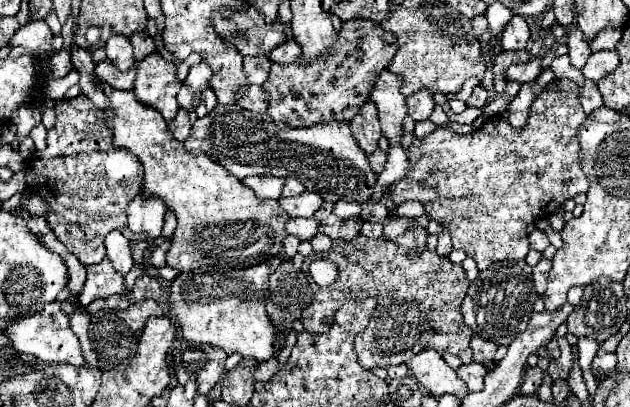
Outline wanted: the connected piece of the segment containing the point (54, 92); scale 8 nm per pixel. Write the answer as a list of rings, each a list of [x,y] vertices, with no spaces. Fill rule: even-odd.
[[[72,69],[68,75],[64,75],[60,79],[48,79],[46,81],[46,95],[52,99],[62,99],[72,85],[78,85],[78,81],[80,81],[80,73],[76,69]]]

